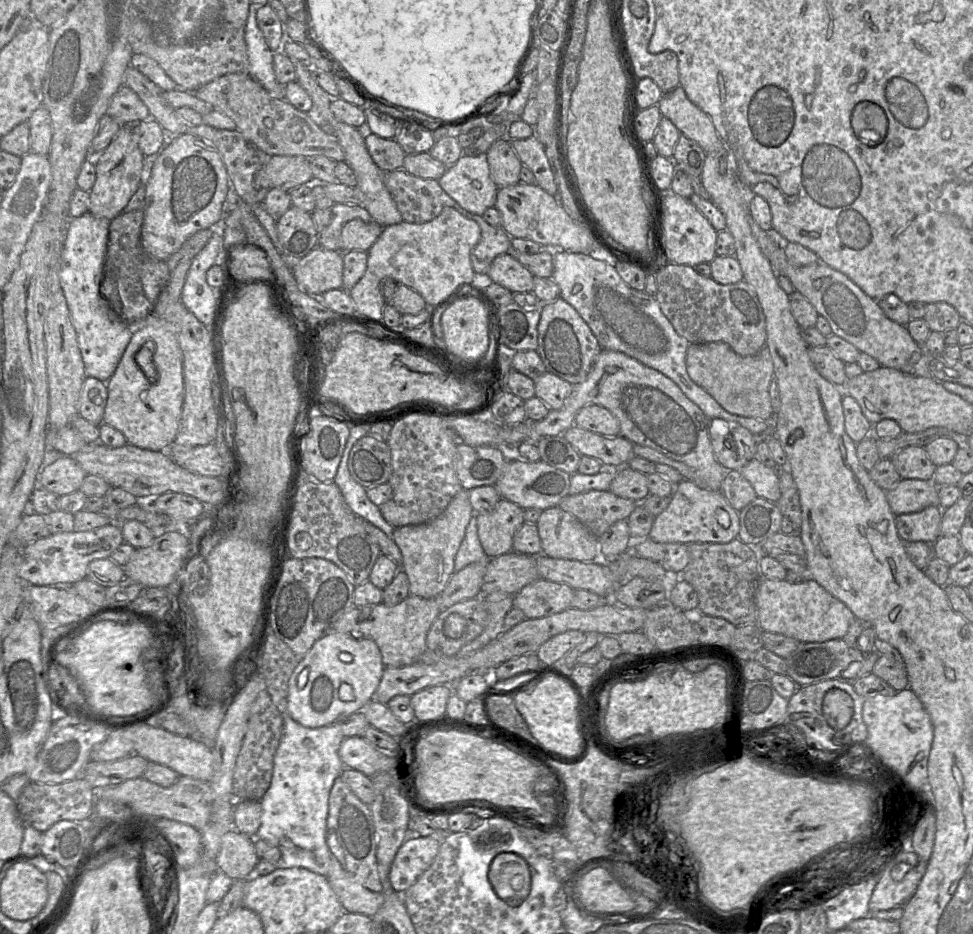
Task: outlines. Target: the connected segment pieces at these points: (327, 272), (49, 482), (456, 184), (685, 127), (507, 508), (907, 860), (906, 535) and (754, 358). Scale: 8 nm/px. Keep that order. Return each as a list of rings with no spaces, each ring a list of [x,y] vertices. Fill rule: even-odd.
[[[318,245],[298,262],[290,265],[300,289],[311,296],[321,297],[331,289],[342,288],[344,263],[341,251],[325,249]]]
[[[55,454],[40,470],[38,487],[58,496],[71,494],[80,489],[88,474],[79,463],[69,455]]]
[[[486,153],[462,155],[438,179],[441,188],[465,210],[483,215],[496,204],[498,187],[491,178]]]
[[[681,86],[664,92],[658,107],[662,116],[670,119],[681,133],[697,142],[706,153],[721,147],[723,141],[711,118],[688,99]]]
[[[501,499],[490,513],[476,514],[477,532],[488,559],[513,551],[515,533],[523,525],[523,509]]]
[[[913,850],[902,852],[884,869],[869,901],[870,913],[904,905],[915,894],[927,868]]]
[[[938,505],[895,516],[895,526],[904,542],[934,543],[940,536],[942,509]]]
[[[721,341],[689,343],[685,363],[690,378],[705,389],[727,412],[770,422],[773,419],[769,385],[774,368],[766,345],[755,355],[741,356]]]

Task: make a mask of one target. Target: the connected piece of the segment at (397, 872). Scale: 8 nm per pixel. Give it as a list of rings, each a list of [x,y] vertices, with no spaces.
[[[433,837],[407,838],[398,849],[389,871],[389,882],[398,894],[407,891],[429,868],[440,848]]]

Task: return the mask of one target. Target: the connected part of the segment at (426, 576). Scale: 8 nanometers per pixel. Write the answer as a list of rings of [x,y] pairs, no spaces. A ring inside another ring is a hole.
[[[461,489],[438,517],[421,525],[395,528],[392,540],[402,554],[400,569],[408,577],[410,595],[432,599],[437,598],[443,592],[454,574],[455,556],[473,515],[474,510],[469,501],[468,491]]]

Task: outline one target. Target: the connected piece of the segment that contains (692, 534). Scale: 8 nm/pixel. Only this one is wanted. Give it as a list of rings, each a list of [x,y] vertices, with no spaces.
[[[683,479],[675,485],[667,508],[653,521],[648,538],[657,543],[685,544],[719,543],[726,544],[739,534],[739,512],[735,511],[720,491],[701,488]]]

